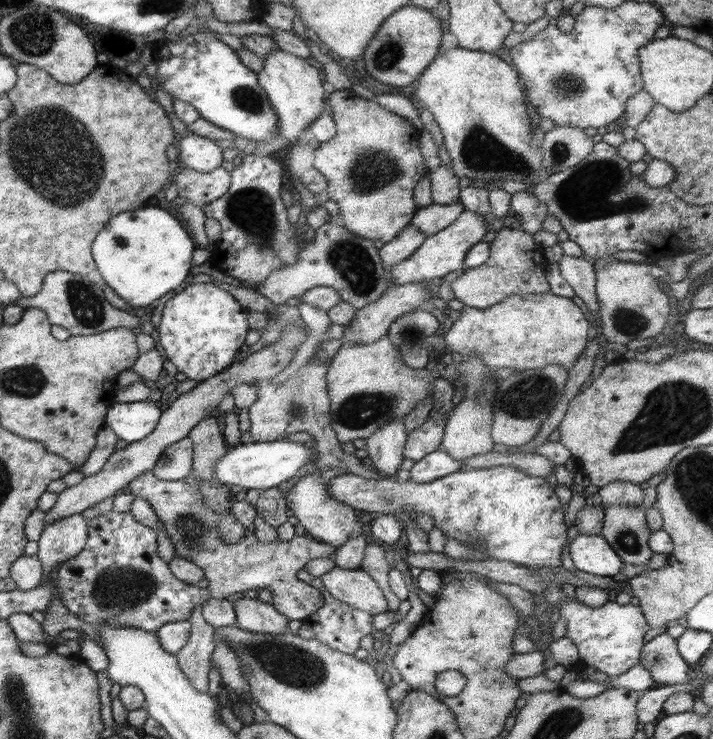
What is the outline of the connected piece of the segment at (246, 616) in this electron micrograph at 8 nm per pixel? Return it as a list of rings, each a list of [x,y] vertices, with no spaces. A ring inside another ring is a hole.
[[[237,598],[233,605],[235,626],[247,632],[283,634],[287,629],[287,618],[275,610],[273,604],[251,598]]]

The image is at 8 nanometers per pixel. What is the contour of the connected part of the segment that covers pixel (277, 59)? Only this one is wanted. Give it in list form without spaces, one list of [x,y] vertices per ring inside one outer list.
[[[275,50],[263,58],[263,66],[256,73],[258,86],[277,116],[277,134],[294,145],[299,134],[321,114],[325,107],[325,94],[317,70],[303,58],[287,51]]]

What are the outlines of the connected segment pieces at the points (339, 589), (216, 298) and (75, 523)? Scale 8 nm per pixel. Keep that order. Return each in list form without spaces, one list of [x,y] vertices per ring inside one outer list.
[[[334,567],[319,577],[325,590],[339,602],[371,615],[388,610],[381,589],[363,570]]]
[[[191,283],[169,298],[162,306],[160,320],[155,328],[158,334],[159,346],[165,353],[165,358],[176,368],[176,372],[185,374],[189,380],[201,382],[216,375],[234,362],[239,348],[245,340],[248,331],[247,312],[229,292],[215,287],[212,283]]]
[[[78,513],[43,524],[37,540],[37,552],[34,554],[41,562],[43,572],[38,586],[45,586],[45,582],[51,579],[49,574],[56,567],[79,554],[87,540],[87,523],[88,520],[84,520]]]

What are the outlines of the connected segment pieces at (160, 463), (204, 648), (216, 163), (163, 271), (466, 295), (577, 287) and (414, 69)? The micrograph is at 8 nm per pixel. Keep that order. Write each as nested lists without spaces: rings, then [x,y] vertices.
[[[186,437],[164,449],[150,471],[157,479],[179,481],[191,474],[192,441]]]
[[[201,605],[195,607],[188,619],[191,630],[187,644],[177,654],[177,664],[181,672],[187,676],[191,686],[197,692],[207,692],[207,673],[210,672],[210,658],[213,652],[213,634],[215,629],[207,624],[201,615]]]
[[[189,133],[179,137],[176,143],[178,150],[177,164],[187,166],[195,172],[207,173],[220,166],[223,150],[209,138]]]
[[[144,205],[109,218],[91,243],[91,256],[105,284],[119,298],[131,306],[151,306],[153,300],[175,290],[181,283],[184,284],[189,269],[192,267],[191,252],[195,248],[190,235],[183,230],[183,225],[175,217],[158,206]]]
[[[500,227],[497,237],[489,242],[489,256],[487,260],[472,269],[463,269],[462,275],[452,279],[450,288],[455,300],[465,306],[476,309],[487,309],[497,302],[513,294],[543,294],[548,292],[545,281],[545,270],[548,262],[544,257],[544,247],[532,240],[532,236],[509,227]]]
[[[565,255],[561,256],[557,263],[560,275],[572,288],[573,295],[584,302],[586,310],[589,310],[593,317],[593,312],[598,312],[593,264],[582,257]]]
[[[405,5],[393,12],[367,42],[361,52],[366,70],[375,80],[389,87],[405,87],[417,80],[441,49],[443,32],[432,10]]]

